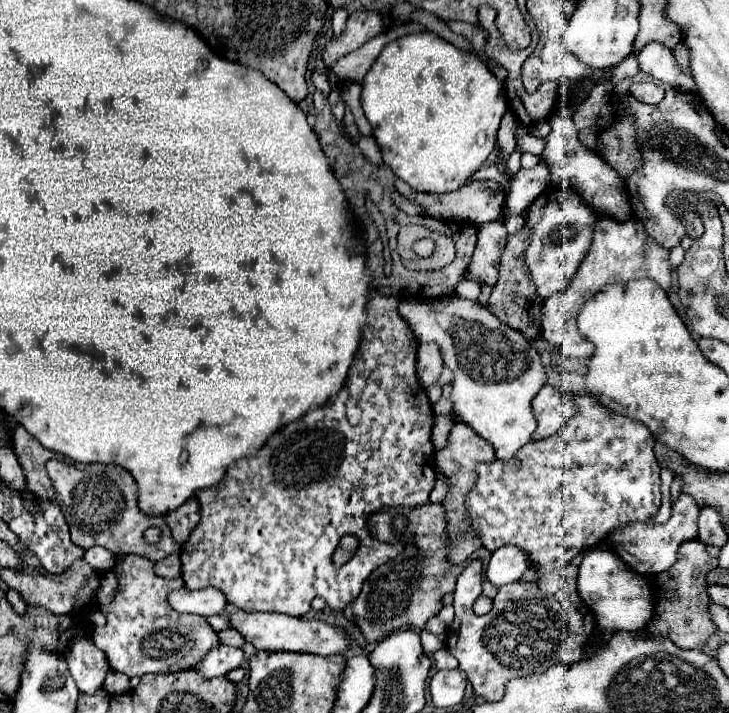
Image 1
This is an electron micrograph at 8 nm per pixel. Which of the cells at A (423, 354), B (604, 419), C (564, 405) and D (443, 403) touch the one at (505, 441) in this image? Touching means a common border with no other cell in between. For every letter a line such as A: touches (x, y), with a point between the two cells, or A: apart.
A: touches (438, 348)
B: touches (514, 455)
C: touches (533, 412)
D: touches (450, 398)

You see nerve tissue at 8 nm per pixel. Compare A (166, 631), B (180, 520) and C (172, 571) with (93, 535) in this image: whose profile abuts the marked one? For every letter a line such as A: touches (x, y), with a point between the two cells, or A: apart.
A: touches (137, 554)
B: touches (170, 532)
C: touches (171, 552)

